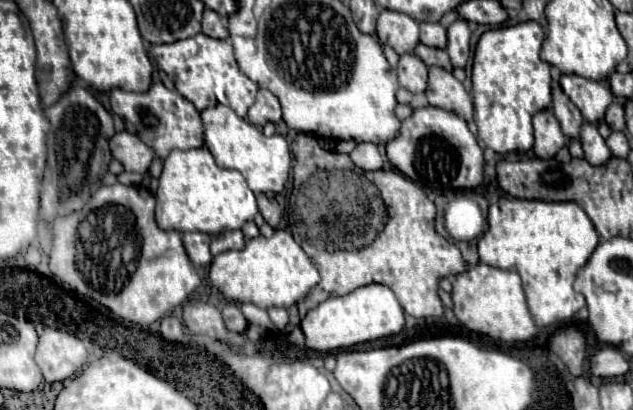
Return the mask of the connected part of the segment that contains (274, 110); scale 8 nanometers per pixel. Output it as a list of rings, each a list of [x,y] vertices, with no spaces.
[[[259,89],[257,99],[253,103],[253,107],[249,109],[249,121],[257,127],[263,127],[267,121],[271,123],[279,123],[281,121],[281,105],[279,99],[267,91],[267,89]]]

